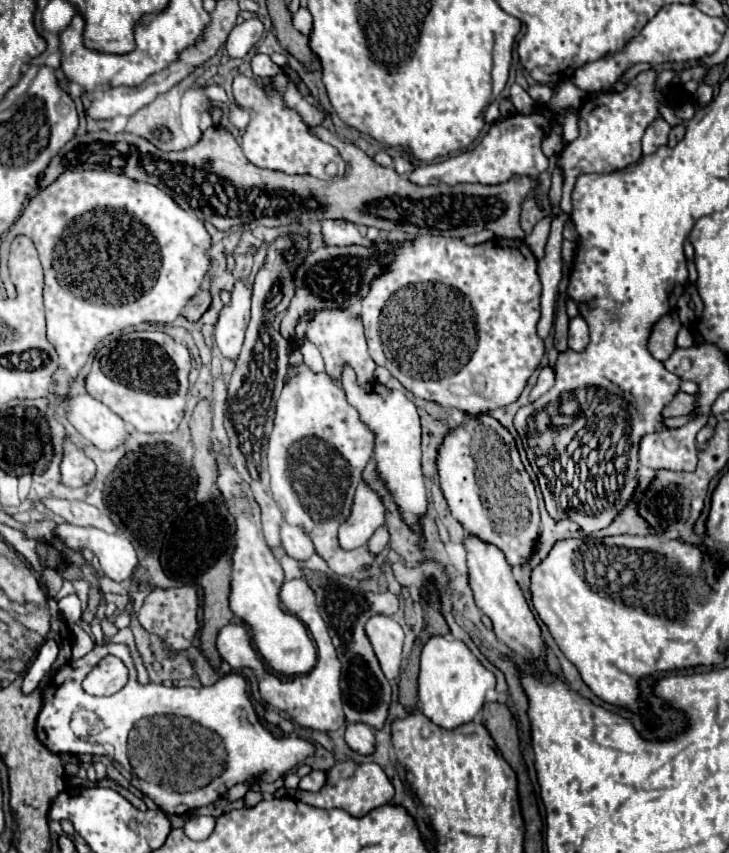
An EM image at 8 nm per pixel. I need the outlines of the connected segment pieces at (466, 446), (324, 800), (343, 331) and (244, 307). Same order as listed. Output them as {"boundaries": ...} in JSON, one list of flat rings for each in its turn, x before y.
{"boundaries":[[[478,415,472,419,466,419,454,433,450,433,442,447,438,449,438,479,440,479,440,487,442,493,448,501,448,507,454,515,454,519,460,521,460,525,464,527,466,533,470,533,472,537,484,541,484,543,492,543,498,549,504,551,506,561,516,567,516,565,524,565,536,547,538,541,538,529,540,529,540,513,538,513,538,499,534,493,534,483,530,481,514,437,490,415]],[[354,761,336,763,328,771,328,779,326,779,324,789,320,789,316,793,308,793,308,791,302,791,302,789,296,791,296,799,304,801,306,805,322,807,322,809,338,807,338,809,348,811,354,817,362,817,362,815,370,813,374,807,390,803,392,797,394,797,394,787,376,763,354,763]],[[312,309,306,315,302,315,294,327,294,345,300,347,304,341,314,343,326,363,326,375,332,381,342,379,344,367,352,367,356,373,356,383,366,385,372,381,372,373,376,369,376,363,368,355,368,347,364,341,364,327,358,313,352,313,350,309]],[[238,279,230,293,230,303,226,303,218,313,214,327,216,345,230,359,238,357,244,341,244,331,250,321,250,297,252,287,246,279]]]}

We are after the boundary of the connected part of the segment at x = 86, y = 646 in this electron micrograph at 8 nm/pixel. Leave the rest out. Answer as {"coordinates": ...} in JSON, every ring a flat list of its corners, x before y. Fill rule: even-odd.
{"coordinates":[[72,625,72,633,74,633,72,657,74,657,74,659,80,659,80,657,84,657,88,651,94,649,94,641,92,641,92,637,90,637,80,625]]}

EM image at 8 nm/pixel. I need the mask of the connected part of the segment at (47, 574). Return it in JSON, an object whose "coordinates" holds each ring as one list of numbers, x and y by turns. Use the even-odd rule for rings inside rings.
{"coordinates":[[46,567,46,569,44,569,44,573,42,573,42,579,44,579,46,587,48,587,48,595,50,595,50,597,54,597,54,595,56,595,56,591,62,587,62,577,60,577,54,569]]}

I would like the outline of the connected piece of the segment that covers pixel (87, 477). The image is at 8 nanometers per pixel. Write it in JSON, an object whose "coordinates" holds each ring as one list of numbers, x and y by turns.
{"coordinates":[[64,443,64,459,62,459,62,483,68,487,82,487,92,481,96,467,92,459,88,459,74,443]]}

